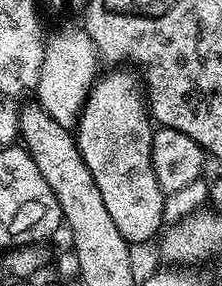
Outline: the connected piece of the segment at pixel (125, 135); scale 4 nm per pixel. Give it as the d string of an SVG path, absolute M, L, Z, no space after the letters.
M108 71L99 78L80 112L80 120L74 126L74 136L78 151L83 155L86 167L90 167L90 175L94 175L94 183L98 183L98 192L102 195L102 203L106 203L106 212L114 219L114 227L133 246L148 241L156 232L161 232L160 225L165 224L165 193L158 187L156 172L152 166L152 135L154 122L149 114L142 85L124 71Z

